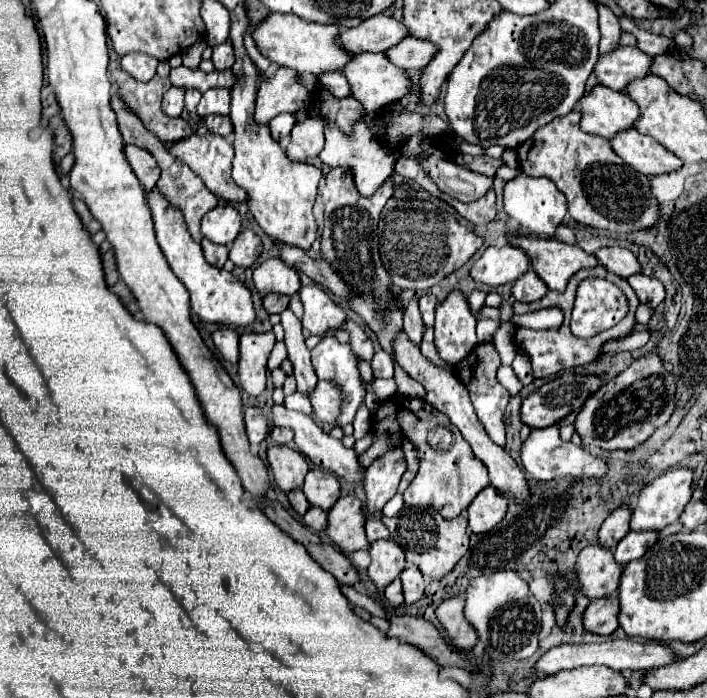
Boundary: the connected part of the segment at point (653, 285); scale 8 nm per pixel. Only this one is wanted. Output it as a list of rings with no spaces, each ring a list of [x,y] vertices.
[[[642,272],[638,274],[632,274],[628,278],[628,284],[634,288],[634,292],[638,294],[640,302],[642,304],[650,304],[652,308],[656,308],[664,296],[666,296],[666,290],[664,290],[664,284],[652,276],[646,276]]]

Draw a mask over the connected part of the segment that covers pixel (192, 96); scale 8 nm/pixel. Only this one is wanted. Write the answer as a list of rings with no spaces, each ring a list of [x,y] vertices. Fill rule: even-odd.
[[[194,90],[194,92],[186,92],[185,94],[185,108],[188,110],[190,117],[192,117],[196,121],[196,123],[198,123],[201,120],[201,117],[198,116],[196,112],[196,106],[200,101],[201,97],[202,94],[200,94],[198,90]]]

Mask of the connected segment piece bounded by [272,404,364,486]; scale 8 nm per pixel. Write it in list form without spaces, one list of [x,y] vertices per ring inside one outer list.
[[[274,404],[274,408],[272,408],[272,418],[274,418],[274,424],[276,424],[276,426],[286,426],[286,428],[292,428],[292,430],[296,432],[294,442],[296,442],[298,450],[300,450],[304,456],[308,456],[316,466],[320,466],[320,468],[324,466],[324,470],[334,472],[336,476],[344,478],[344,480],[346,480],[348,484],[352,484],[352,486],[364,484],[364,468],[362,468],[362,464],[358,462],[358,454],[356,454],[354,450],[346,448],[340,440],[334,440],[332,436],[328,436],[328,434],[312,420],[312,416],[306,416],[306,414],[302,414],[302,412],[290,412],[290,410],[286,410],[284,406],[276,406],[276,404]]]

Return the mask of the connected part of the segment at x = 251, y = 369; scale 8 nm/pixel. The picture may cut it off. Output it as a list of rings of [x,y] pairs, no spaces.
[[[244,332],[240,336],[240,362],[238,362],[238,376],[242,388],[250,396],[258,396],[264,392],[266,386],[266,360],[274,348],[274,332]]]

